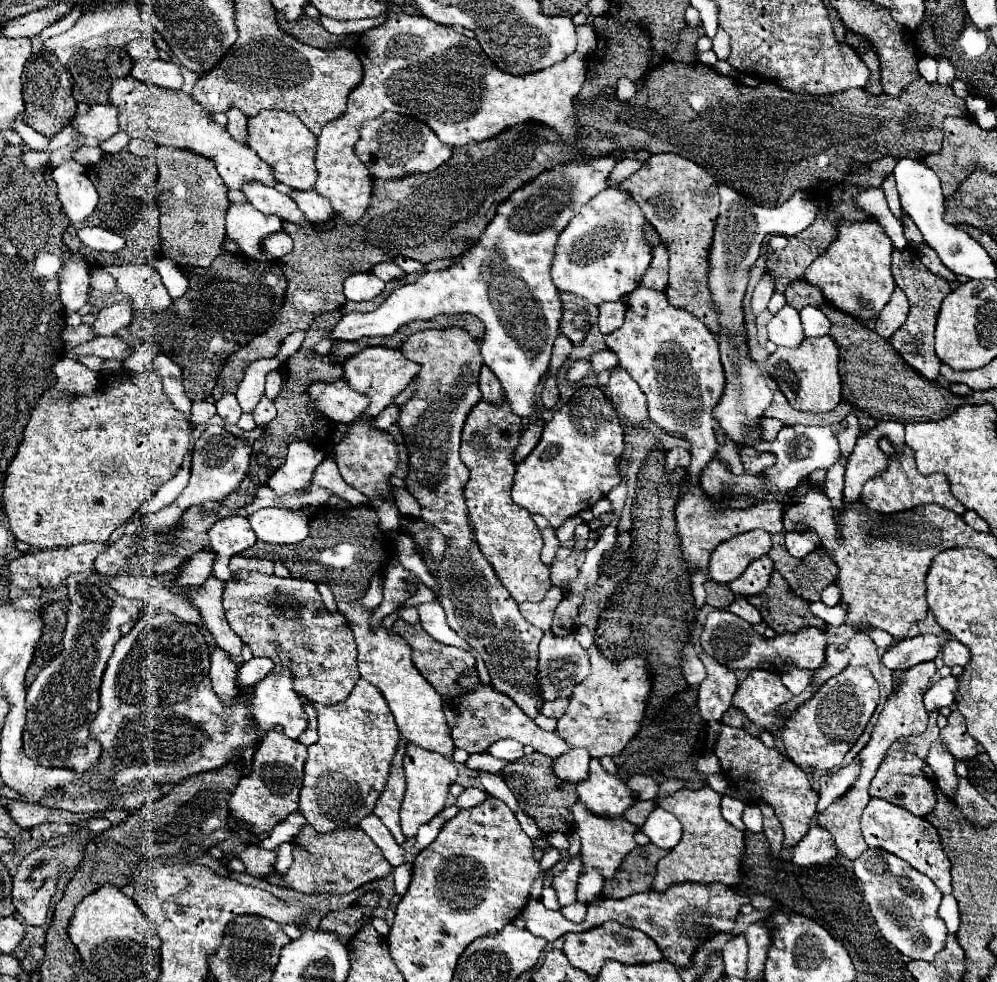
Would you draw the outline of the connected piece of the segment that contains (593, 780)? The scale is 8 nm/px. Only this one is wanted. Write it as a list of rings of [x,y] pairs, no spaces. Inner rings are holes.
[[[591,759],[589,779],[577,785],[577,793],[579,801],[601,817],[621,817],[637,801],[629,785],[621,777],[607,773],[599,759]]]

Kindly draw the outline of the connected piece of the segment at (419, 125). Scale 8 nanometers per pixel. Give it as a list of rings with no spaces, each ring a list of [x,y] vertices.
[[[387,111],[377,119],[365,121],[359,131],[361,135],[359,141],[355,143],[355,153],[359,155],[361,163],[369,169],[373,177],[381,177],[387,181],[407,177],[413,173],[433,171],[439,165],[443,165],[453,153],[453,147],[441,143],[427,123],[399,113]]]

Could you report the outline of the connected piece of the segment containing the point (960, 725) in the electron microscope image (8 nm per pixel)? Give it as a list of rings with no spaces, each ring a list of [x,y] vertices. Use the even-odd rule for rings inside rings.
[[[953,711],[949,715],[947,727],[941,729],[941,741],[949,747],[951,753],[955,753],[959,761],[969,761],[973,759],[973,755],[977,755],[979,745],[971,743],[971,737],[967,735],[965,727],[965,717],[959,711]]]

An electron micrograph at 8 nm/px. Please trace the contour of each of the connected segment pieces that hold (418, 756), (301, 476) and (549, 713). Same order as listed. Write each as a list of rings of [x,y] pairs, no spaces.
[[[407,745],[405,757],[403,757],[403,769],[407,777],[407,791],[405,799],[401,803],[401,829],[407,839],[413,839],[417,835],[417,829],[425,823],[429,823],[435,815],[439,815],[445,809],[445,801],[449,795],[449,785],[457,779],[455,765],[431,751],[425,751],[417,745]]]
[[[297,441],[291,443],[287,449],[287,459],[281,469],[277,469],[267,480],[267,485],[279,493],[301,493],[307,483],[311,481],[311,475],[315,467],[323,461],[323,451],[305,443]]]
[[[557,699],[557,701],[553,701],[553,703],[545,703],[545,705],[541,707],[541,713],[543,713],[545,717],[561,719],[561,717],[565,715],[565,711],[567,711],[567,703],[569,703],[569,701],[563,701],[563,699]]]

